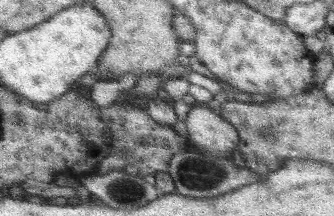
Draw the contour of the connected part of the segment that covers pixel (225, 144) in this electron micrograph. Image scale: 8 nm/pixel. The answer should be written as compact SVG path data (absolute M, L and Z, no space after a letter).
M199 103L189 112L187 126L191 145L214 157L231 160L232 150L237 148L240 138L236 128L223 115Z

